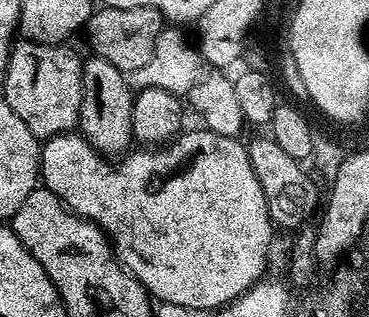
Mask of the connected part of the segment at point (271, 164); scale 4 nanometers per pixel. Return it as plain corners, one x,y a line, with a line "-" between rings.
270,135
264,137
247,138
246,148
250,155
250,167
254,167
254,175
258,179
258,187
262,187
262,195
266,199
268,218
273,226
290,231
296,231
309,220
308,217
321,204
322,195
316,191
310,174
304,170
305,166
296,161

